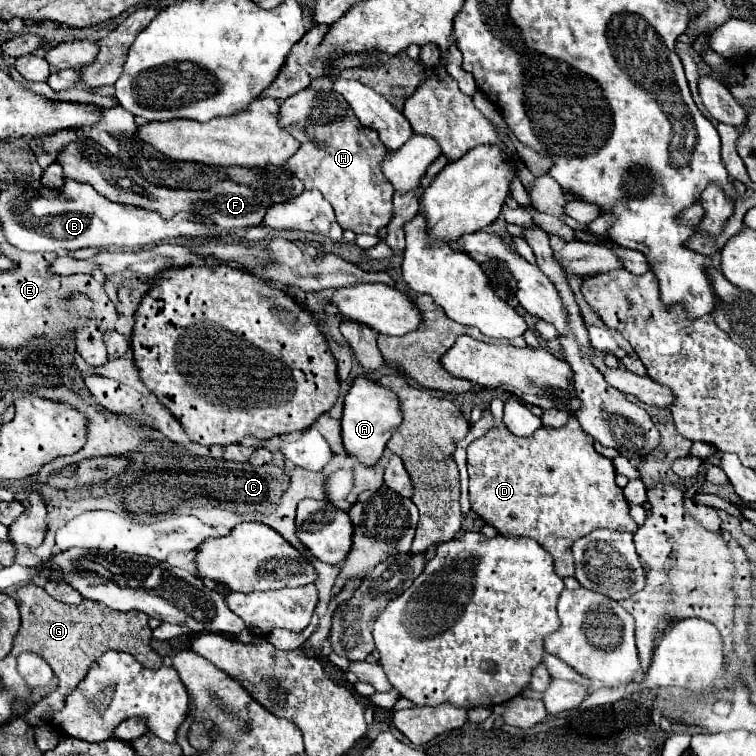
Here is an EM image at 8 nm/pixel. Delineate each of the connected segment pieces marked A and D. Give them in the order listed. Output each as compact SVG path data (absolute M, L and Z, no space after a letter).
M358 377L344 397L344 417L342 417L342 445L348 455L356 457L362 465L376 465L382 457L386 441L392 437L402 421L402 413L392 391L386 391L378 383Z
M574 417L568 419L568 423L560 429L552 429L552 427L540 427L538 431L534 431L530 437L518 437L514 433L510 433L510 429L500 423L500 425L494 425L488 429L486 435L478 437L476 441L472 441L468 445L468 475L470 475L470 503L472 503L472 511L476 511L488 525L492 525L494 529L498 529L500 535L524 535L524 537L532 537L534 541L538 541L548 553L552 553L554 557L554 569L556 573L564 579L564 577L572 577L574 575L574 561L572 561L572 553L570 553L570 547L576 539L588 535L590 531L598 529L598 527L606 527L606 529L614 529L614 531L626 531L626 533L636 533L638 531L638 525L634 523L634 519L628 515L628 503L622 495L622 489L614 483L614 465L610 459L606 459L604 455L596 453L594 451L594 441L592 437L588 437L588 433L584 433L578 425L578 421Z

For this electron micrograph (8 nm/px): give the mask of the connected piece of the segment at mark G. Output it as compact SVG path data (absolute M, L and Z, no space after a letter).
M28 583L18 589L18 605L22 615L20 631L14 637L12 655L32 651L50 661L54 675L62 683L62 693L68 697L72 689L86 677L90 663L106 651L124 651L136 657L144 667L158 669L162 657L150 649L150 627L148 617L136 611L114 611L100 601L84 599L80 605L66 605L52 599L42 587Z

